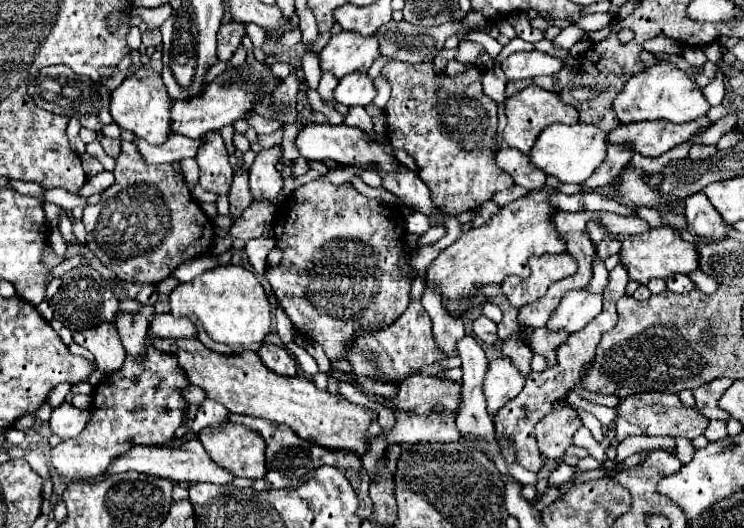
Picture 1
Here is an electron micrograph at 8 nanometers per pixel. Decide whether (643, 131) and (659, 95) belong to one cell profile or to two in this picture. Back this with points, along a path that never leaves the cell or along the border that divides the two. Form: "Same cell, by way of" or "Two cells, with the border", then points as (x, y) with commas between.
Two cells, with the border (621, 123), (631, 124), (643, 122), (644, 120), (662, 119), (683, 124), (684, 122), (691, 122), (700, 116), (707, 115)

